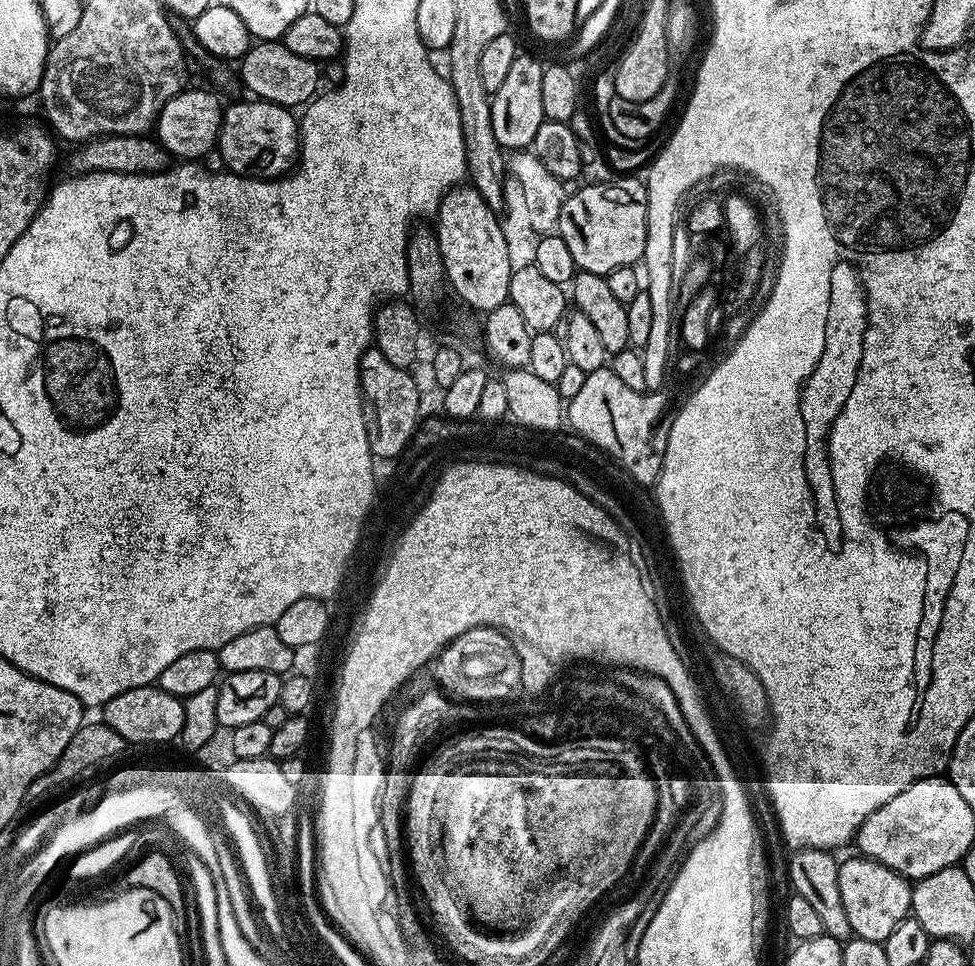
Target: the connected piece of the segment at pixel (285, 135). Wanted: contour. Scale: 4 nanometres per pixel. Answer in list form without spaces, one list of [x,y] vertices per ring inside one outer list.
[[[247,98],[223,109],[220,117],[218,153],[224,159],[223,167],[238,176],[255,176],[257,180],[278,180],[297,167],[300,151],[300,125],[293,109],[283,108],[269,100]]]

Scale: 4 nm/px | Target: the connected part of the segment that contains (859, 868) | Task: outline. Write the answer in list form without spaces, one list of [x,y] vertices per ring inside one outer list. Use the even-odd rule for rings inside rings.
[[[855,858],[839,865],[838,887],[842,903],[850,920],[853,933],[861,940],[890,938],[894,926],[902,922],[912,910],[912,884],[907,876],[899,876],[894,870],[882,866],[876,860]]]

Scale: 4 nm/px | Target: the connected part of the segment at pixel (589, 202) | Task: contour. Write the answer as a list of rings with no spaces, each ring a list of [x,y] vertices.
[[[612,178],[609,184],[588,184],[576,193],[565,195],[556,228],[570,246],[577,269],[599,276],[643,261],[646,250],[646,210],[648,189],[640,178]]]

